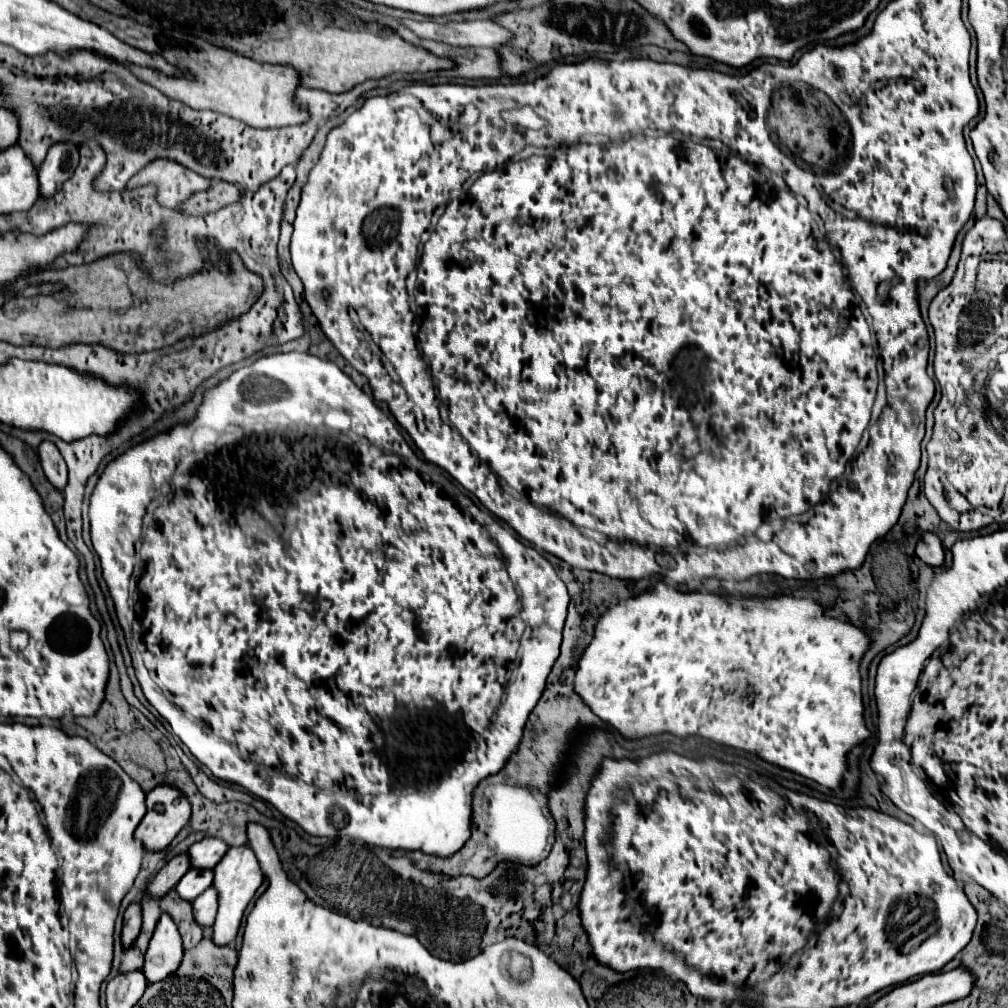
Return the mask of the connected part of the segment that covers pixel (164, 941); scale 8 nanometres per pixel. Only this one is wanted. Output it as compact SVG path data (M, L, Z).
M162 914L156 924L154 936L150 940L146 962L142 966L146 980L148 982L164 980L168 974L178 970L182 956L184 956L184 948L182 948L180 932L174 920L170 918L170 914Z

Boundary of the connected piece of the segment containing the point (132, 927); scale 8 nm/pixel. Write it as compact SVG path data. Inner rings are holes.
M134 902L124 912L124 930L122 930L124 948L128 948L136 940L140 928L142 928L142 908L140 908L138 902Z

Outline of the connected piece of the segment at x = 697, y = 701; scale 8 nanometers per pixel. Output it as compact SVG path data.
M658 582L652 590L628 598L620 606L610 608L596 624L596 636L592 644L586 648L582 658L578 660L578 670L574 678L576 692L584 698L584 702L592 708L592 712L614 726L618 732L622 732L626 738L642 738L656 732L672 732L676 736L686 734L700 734L704 738L710 738L714 742L722 742L734 748L750 750L760 754L764 760L778 764L786 770L792 770L796 774L802 774L822 786L838 788L846 770L846 754L852 746L860 744L864 738L870 736L870 732L864 726L862 720L862 694L860 694L860 674L858 664L862 654L868 650L870 638L864 636L862 630L854 628L846 618L826 618L822 616L822 608L814 608L810 600L792 598L792 596L778 596L776 600L724 600L718 594L706 594L706 592L692 592L682 594L674 586L668 586L664 582Z

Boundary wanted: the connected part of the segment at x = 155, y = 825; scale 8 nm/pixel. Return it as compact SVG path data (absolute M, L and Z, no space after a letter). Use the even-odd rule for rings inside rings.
M160 784L146 794L146 806L148 812L136 828L136 838L144 842L146 850L164 850L188 824L192 816L190 800L178 788ZM156 806L162 806L162 810Z

